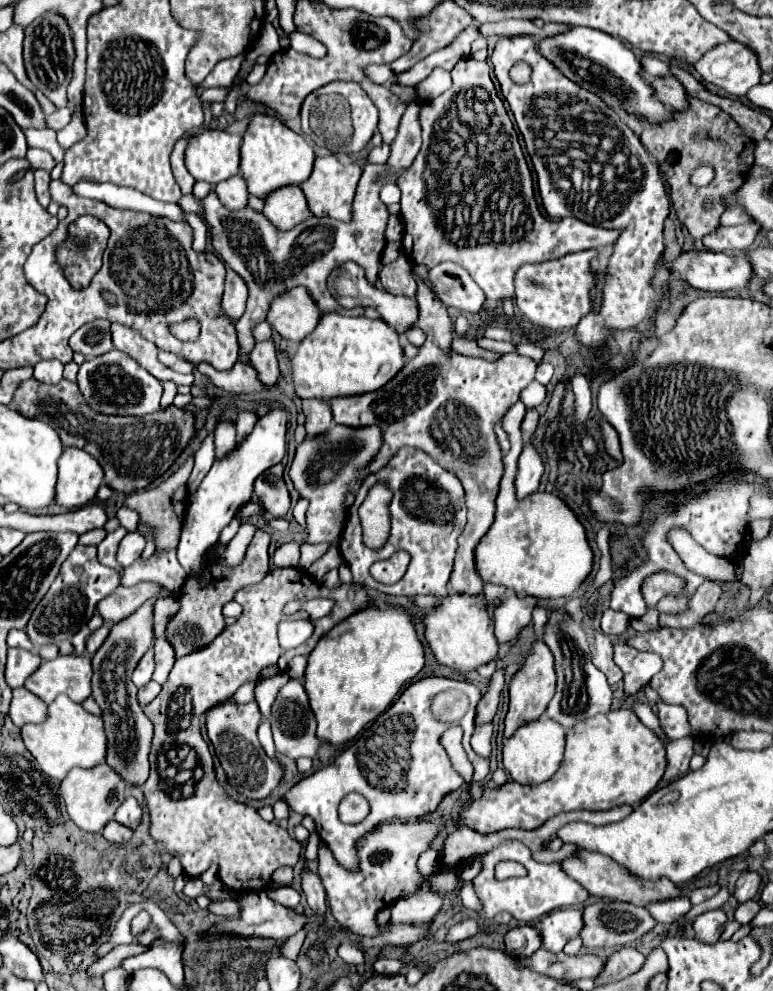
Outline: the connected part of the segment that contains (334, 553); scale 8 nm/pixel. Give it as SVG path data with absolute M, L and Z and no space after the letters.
M330 546L328 551L324 556L322 556L318 561L316 561L308 570L307 573L310 577L317 577L318 571L318 581L320 581L323 576L331 569L338 568L343 563L343 559L340 555L338 547Z

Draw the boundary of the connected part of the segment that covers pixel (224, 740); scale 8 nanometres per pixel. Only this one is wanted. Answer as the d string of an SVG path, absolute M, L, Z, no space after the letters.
M232 701L216 705L214 709L210 709L206 713L206 727L208 727L208 737L214 745L216 757L222 763L222 769L226 771L228 783L248 801L260 801L266 799L274 787L278 787L278 783L282 781L284 775L284 767L270 759L260 741L258 741L258 723L260 723L260 709L258 703L246 703L246 705L236 705Z

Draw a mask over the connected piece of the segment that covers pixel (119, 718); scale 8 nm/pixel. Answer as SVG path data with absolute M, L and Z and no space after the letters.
M148 599L148 603L144 603L128 619L122 619L116 625L112 625L108 639L92 657L92 667L94 667L92 695L96 703L102 707L102 719L108 733L106 763L114 767L114 771L118 771L126 779L126 783L134 783L134 785L144 785L148 779L148 771L150 771L148 753L152 745L154 725L146 717L144 709L138 705L138 699L136 699L138 689L130 677L132 677L132 671L136 669L136 663L154 643L154 623L152 623L154 603L156 599Z

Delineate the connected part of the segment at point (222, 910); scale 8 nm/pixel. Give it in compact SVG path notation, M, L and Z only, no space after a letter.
M228 899L228 901L218 901L218 903L210 903L208 911L216 913L216 915L240 915L240 903L234 901L234 899Z

